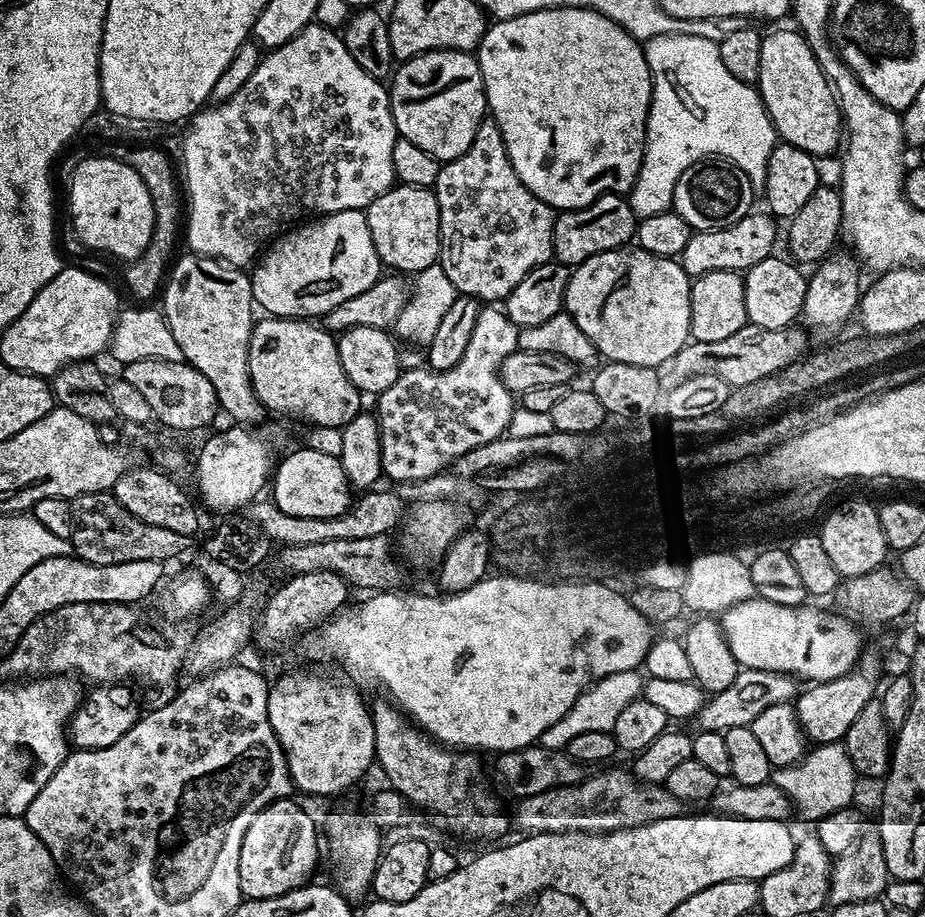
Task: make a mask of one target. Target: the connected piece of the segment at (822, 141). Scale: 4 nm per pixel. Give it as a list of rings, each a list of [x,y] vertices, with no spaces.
[[[780,28],[777,32],[767,33],[764,36],[758,91],[760,97],[764,99],[766,110],[776,128],[777,137],[783,143],[798,146],[798,150],[806,150],[812,156],[823,158],[823,156],[830,155],[835,148],[837,151],[842,144],[842,121],[838,102],[834,102],[834,94],[810,50],[810,46],[799,31],[789,28]]]

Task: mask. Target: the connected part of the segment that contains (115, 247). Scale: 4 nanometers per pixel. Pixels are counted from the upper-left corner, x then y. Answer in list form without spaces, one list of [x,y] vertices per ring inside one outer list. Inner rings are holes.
[[[115,155],[92,156],[73,170],[68,208],[72,211],[72,228],[77,238],[86,247],[105,252],[116,260],[138,259],[152,237],[154,206],[150,202],[150,190],[146,190],[142,178]]]

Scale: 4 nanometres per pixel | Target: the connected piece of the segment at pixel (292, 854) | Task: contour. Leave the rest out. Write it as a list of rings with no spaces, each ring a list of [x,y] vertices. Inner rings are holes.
[[[292,798],[275,800],[250,822],[238,858],[241,897],[250,900],[278,898],[295,888],[303,888],[313,879],[312,871],[320,860],[322,844],[316,841],[316,824],[312,816]]]

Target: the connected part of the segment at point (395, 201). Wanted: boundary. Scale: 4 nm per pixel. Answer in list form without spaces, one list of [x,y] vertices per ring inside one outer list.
[[[397,183],[366,209],[370,238],[374,238],[381,265],[396,274],[415,274],[440,259],[440,215],[432,188]]]

